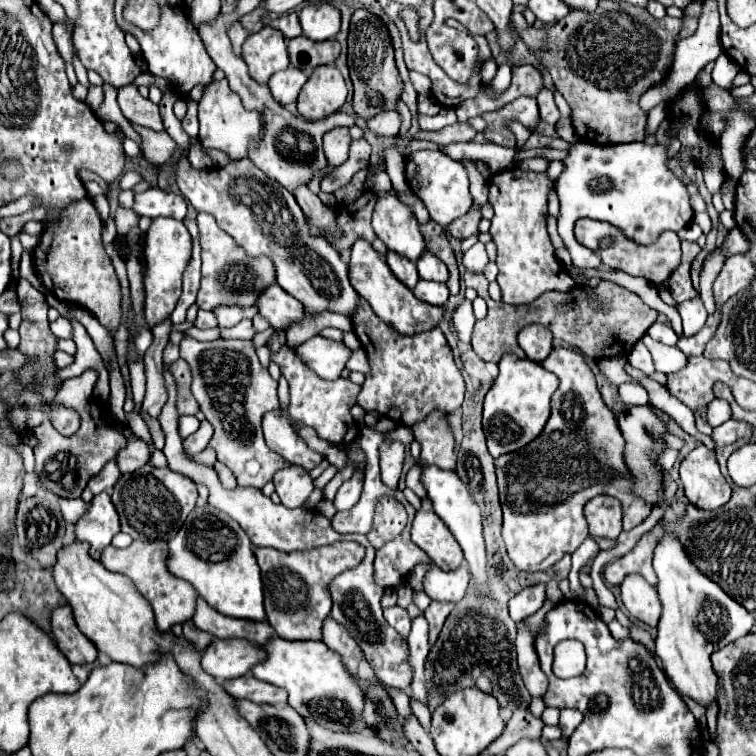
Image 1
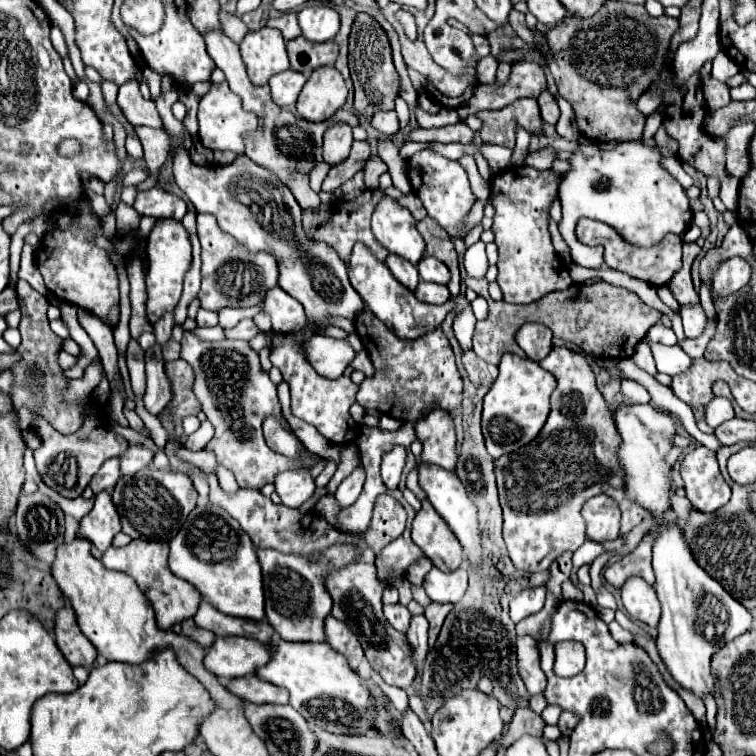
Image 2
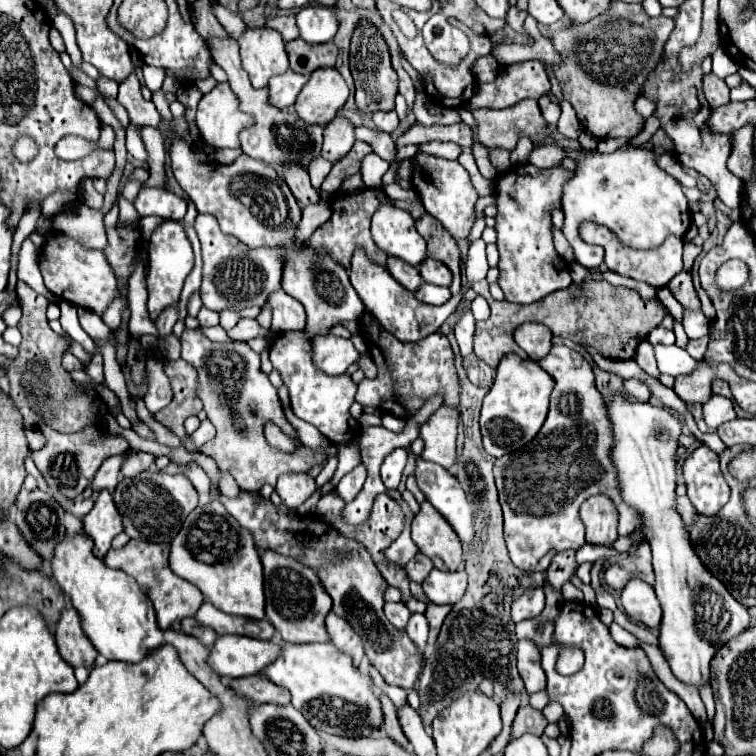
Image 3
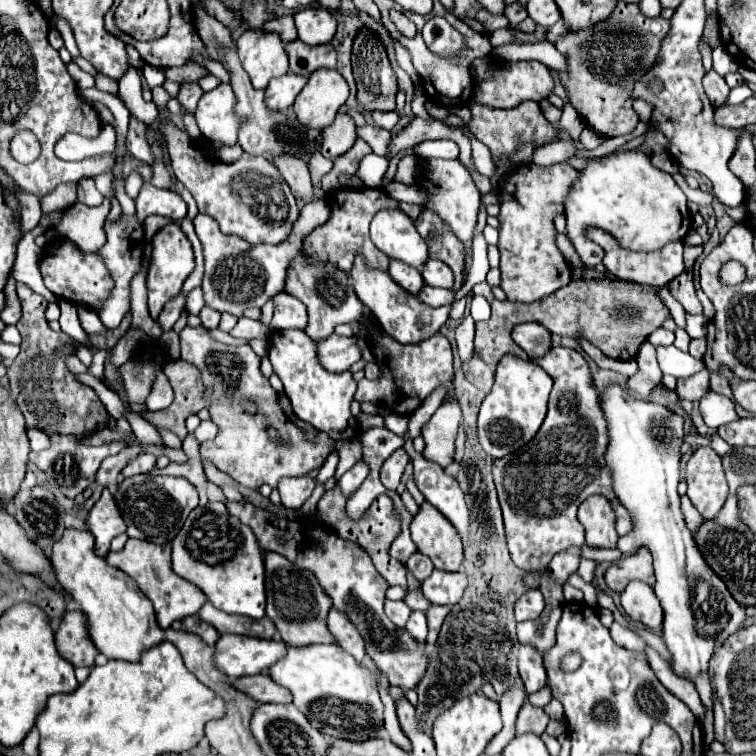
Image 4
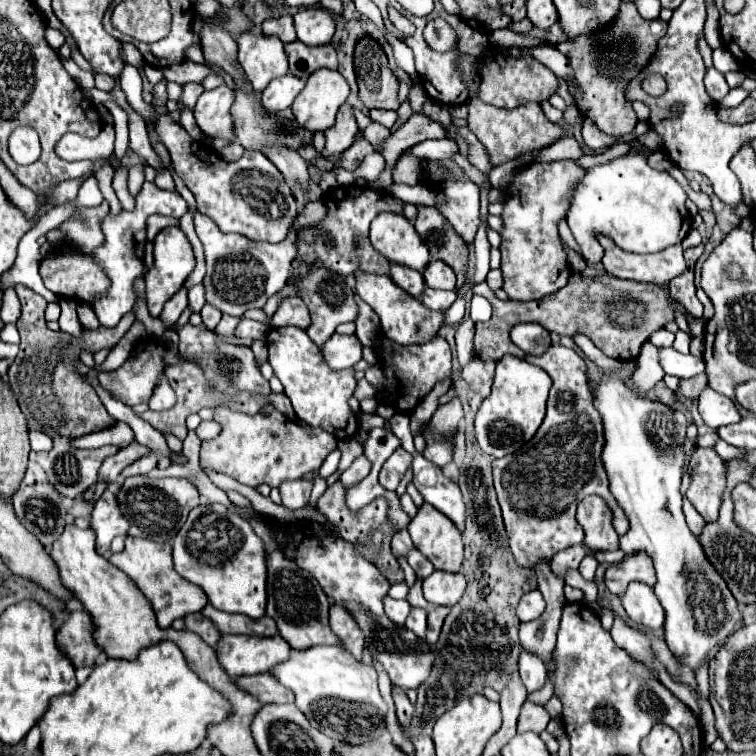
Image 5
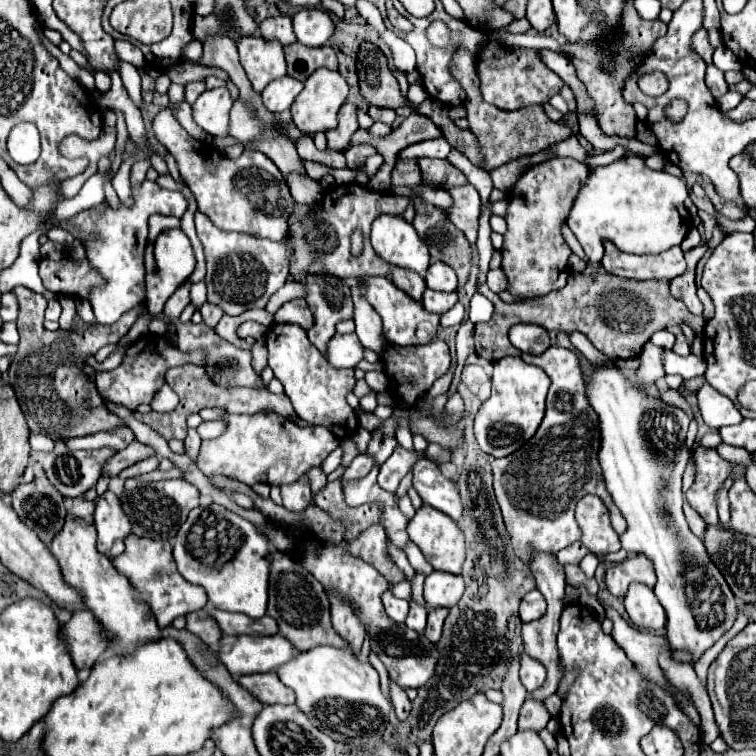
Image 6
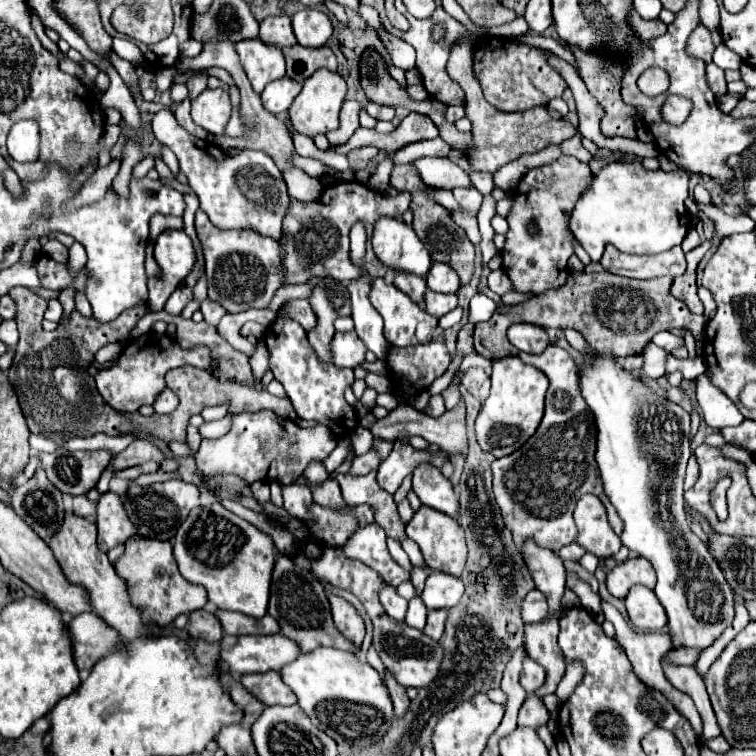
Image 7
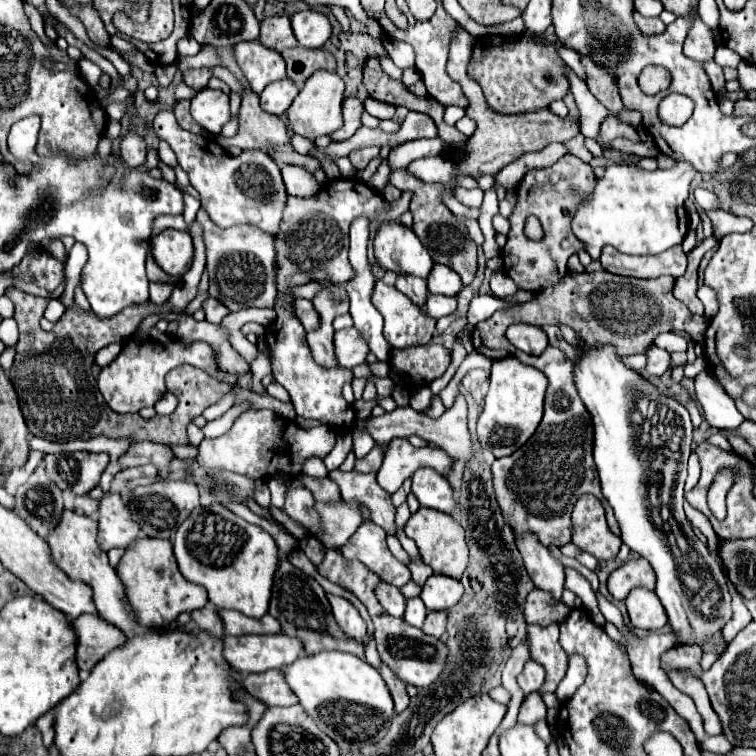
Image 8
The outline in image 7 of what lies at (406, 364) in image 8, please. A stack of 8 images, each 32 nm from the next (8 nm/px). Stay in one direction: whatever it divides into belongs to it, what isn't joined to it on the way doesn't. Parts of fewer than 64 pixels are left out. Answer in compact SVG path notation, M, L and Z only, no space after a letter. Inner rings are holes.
M428 342L424 346L398 348L391 346L386 355L386 363L396 382L396 390L412 400L422 388L430 386L438 376L442 376L450 364L450 354L444 342Z

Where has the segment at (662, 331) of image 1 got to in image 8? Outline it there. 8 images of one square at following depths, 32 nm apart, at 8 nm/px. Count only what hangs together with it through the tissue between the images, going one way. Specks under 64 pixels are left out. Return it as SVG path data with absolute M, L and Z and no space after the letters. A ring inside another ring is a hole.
M666 332L666 334L660 334L654 342L658 348L664 348L666 352L686 352L688 348L688 342L684 336L680 334L674 334L674 332Z

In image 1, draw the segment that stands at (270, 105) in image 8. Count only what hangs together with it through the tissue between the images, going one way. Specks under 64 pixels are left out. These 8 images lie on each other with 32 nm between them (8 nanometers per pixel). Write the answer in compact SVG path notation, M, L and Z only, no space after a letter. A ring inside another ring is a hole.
M290 66L290 68L282 70L282 72L276 72L276 74L270 78L268 86L270 86L270 90L272 90L274 100L276 100L280 106L286 106L286 104L296 102L296 98L298 98L298 94L300 94L300 90L302 90L302 86L304 86L306 80L308 80L308 78L306 78L306 74L304 74L302 70Z

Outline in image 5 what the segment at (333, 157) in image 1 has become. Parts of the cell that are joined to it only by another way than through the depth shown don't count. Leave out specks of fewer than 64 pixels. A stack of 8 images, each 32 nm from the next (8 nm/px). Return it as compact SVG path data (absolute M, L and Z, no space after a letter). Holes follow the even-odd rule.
M344 104L338 110L336 126L332 126L324 132L326 134L326 148L322 154L326 154L326 156L342 154L344 150L348 150L352 146L356 132L358 132L358 124L356 124L356 118L352 114L352 106Z

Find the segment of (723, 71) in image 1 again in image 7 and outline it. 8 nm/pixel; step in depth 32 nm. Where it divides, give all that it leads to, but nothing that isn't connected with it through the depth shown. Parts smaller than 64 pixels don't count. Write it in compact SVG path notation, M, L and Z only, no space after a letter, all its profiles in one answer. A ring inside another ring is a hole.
M720 44L718 48L716 48L716 52L714 52L714 64L716 66L720 66L720 68L732 68L732 70L738 70L740 68L740 64L742 64L742 58L736 54L736 52L732 52L730 48L726 48L724 44Z

